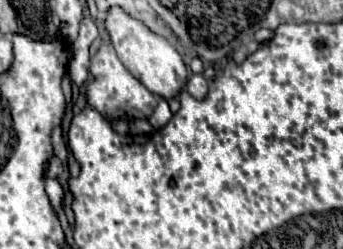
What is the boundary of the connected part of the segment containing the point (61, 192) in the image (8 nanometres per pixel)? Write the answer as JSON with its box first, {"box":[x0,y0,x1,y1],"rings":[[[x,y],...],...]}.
{"box":[47,178,65,214],"rings":[[[47,178],[47,196],[51,200],[53,212],[59,214],[63,212],[63,200],[65,200],[65,188],[61,186],[61,182],[57,178]]]}

